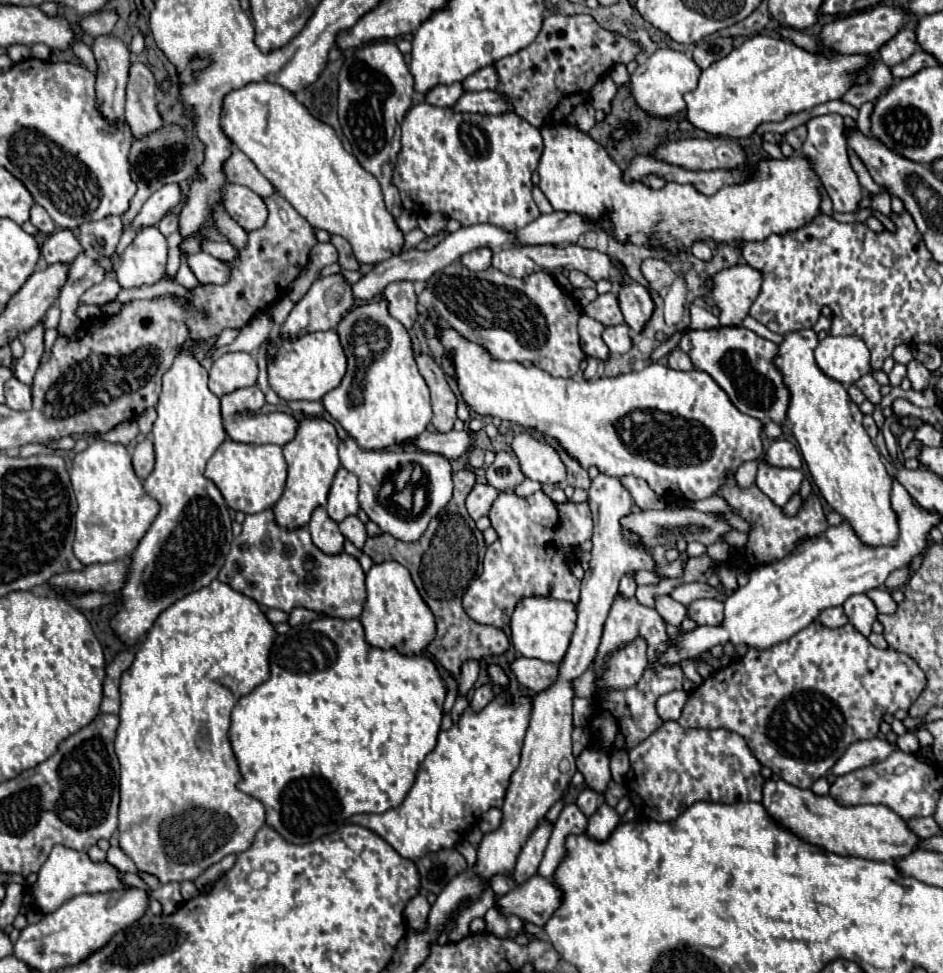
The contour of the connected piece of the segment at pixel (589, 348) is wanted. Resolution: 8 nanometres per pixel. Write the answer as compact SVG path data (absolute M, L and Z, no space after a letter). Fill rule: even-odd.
M581 316L579 318L579 336L581 336L581 348L587 356L595 356L601 360L609 358L609 350L605 346L605 342L601 340L601 332L605 330L605 326L589 316Z

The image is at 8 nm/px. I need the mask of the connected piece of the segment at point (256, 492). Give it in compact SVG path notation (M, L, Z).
M225 440L213 458L207 462L205 478L209 478L223 494L225 502L233 510L241 510L245 514L255 514L267 508L273 508L283 494L287 464L283 458L283 450L277 444L239 444L233 440Z

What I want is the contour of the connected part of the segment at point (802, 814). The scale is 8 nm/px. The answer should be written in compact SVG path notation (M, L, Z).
M767 780L763 784L763 808L795 836L807 844L817 844L839 856L861 856L865 860L893 862L917 848L917 836L887 806L839 806L831 796L817 796L811 790L797 788L785 780Z

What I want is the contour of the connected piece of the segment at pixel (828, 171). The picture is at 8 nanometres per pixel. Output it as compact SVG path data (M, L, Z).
M825 114L825 116L813 116L807 120L807 140L801 148L801 154L809 160L811 168L817 172L823 188L827 190L833 210L835 212L855 212L861 200L861 184L857 180L857 174L853 172L849 158L847 158L847 140L843 134L843 116L841 114Z

